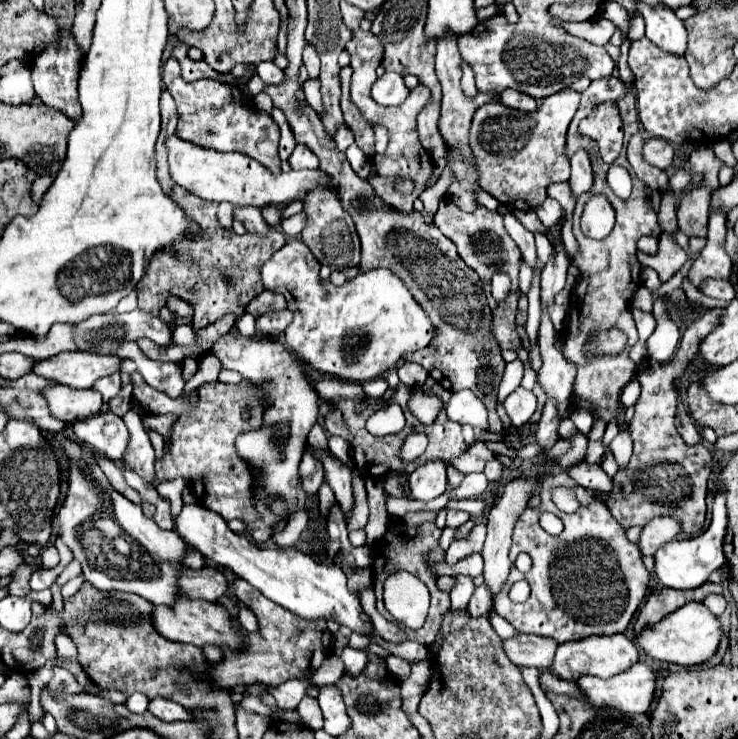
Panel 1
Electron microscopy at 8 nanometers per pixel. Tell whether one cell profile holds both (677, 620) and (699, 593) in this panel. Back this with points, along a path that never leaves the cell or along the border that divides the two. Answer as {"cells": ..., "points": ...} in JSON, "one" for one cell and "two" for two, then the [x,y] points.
{"cells":"two","points":[[635,636],[642,629],[654,626],[654,623],[661,621],[666,615],[683,607],[686,603],[694,601],[703,602]]}

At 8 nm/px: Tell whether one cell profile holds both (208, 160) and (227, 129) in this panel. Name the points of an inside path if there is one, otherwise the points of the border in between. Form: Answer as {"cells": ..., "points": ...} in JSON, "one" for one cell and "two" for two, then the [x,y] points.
{"cells":"two","points":[[175,134],[180,139],[198,145],[198,147],[221,152],[243,153],[255,159],[267,169]]}

